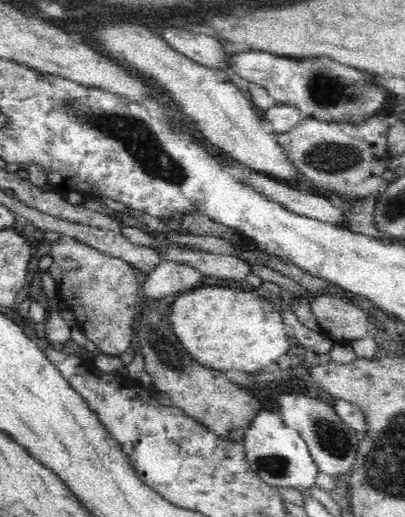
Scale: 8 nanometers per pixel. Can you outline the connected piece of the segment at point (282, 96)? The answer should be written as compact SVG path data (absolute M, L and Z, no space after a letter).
M167 28L163 30L161 36L174 50L202 66L215 69L221 75L224 69L230 69L237 74L239 80L263 86L279 104L297 107L303 117L357 125L362 122L361 120L367 120L369 116L385 114L389 93L377 89L373 75L369 72L361 72L337 60L274 56L271 52L249 51L229 54L219 38L207 34L193 34L181 28Z

